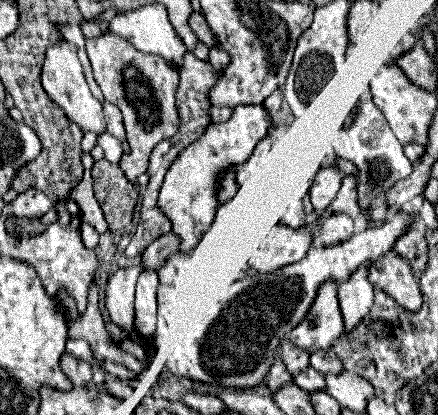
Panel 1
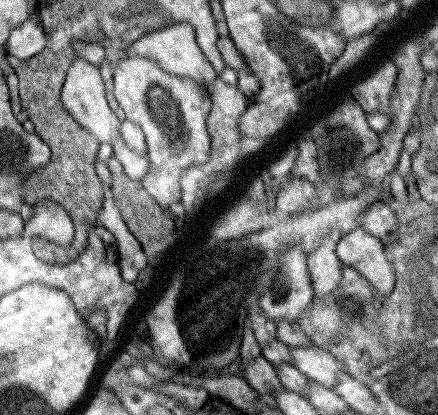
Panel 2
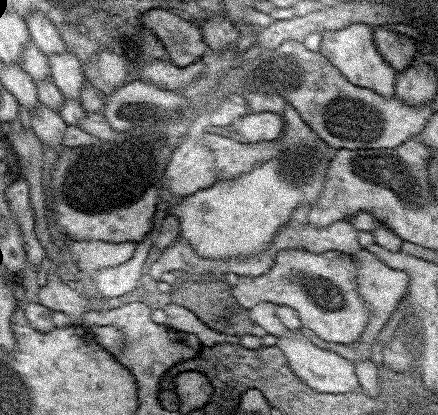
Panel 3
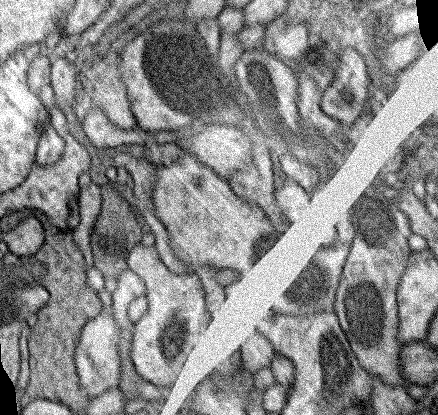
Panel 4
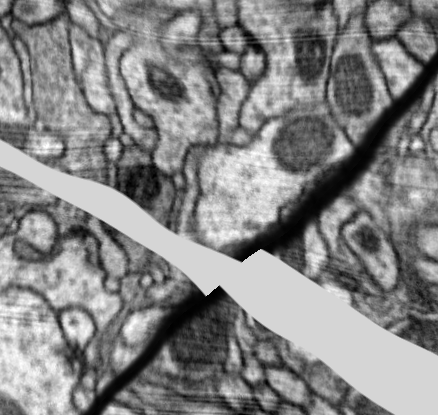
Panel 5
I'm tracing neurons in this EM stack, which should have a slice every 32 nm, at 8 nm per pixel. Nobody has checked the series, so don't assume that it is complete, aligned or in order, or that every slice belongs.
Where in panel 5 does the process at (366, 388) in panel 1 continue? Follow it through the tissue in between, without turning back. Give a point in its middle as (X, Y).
(289, 388)

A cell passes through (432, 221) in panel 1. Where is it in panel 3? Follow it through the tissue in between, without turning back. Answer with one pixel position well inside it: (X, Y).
(252, 17)

